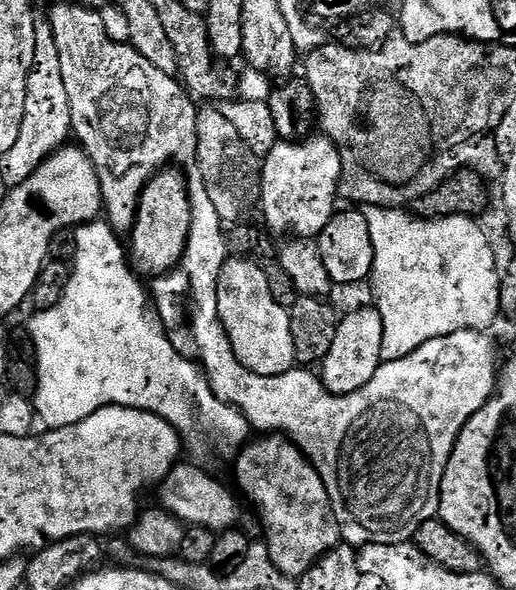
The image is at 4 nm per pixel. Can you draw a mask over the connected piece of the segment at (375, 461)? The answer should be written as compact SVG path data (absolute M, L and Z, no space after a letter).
M191 195L188 250L178 268L158 289L163 288L156 292L164 334L175 348L204 357L213 379L220 385L221 391L240 406L251 429L281 429L302 435L300 440L304 451L310 457L328 502L328 514L338 539L337 547L343 553L357 554L364 548L391 548L393 544L413 541L416 530L424 526L424 522L438 516L442 475L446 472L446 463L450 460L458 433L468 418L472 418L472 414L485 406L494 394L499 360L489 335L480 332L448 334L444 338L432 338L432 342L424 342L424 347L408 358L375 363L368 382L364 382L356 394L338 403L320 402L315 389L311 385L309 388L300 377L293 374L276 378L256 378L244 374L227 356L216 326L214 279L224 249L222 236L218 233L218 220L214 215L215 209L205 196Z

